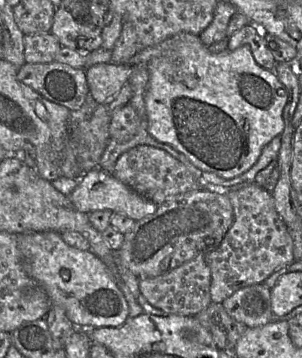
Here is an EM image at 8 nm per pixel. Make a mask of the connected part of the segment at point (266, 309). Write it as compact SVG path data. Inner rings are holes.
M255 284L236 291L222 305L234 320L247 327L263 326L274 319L270 289L264 284Z

